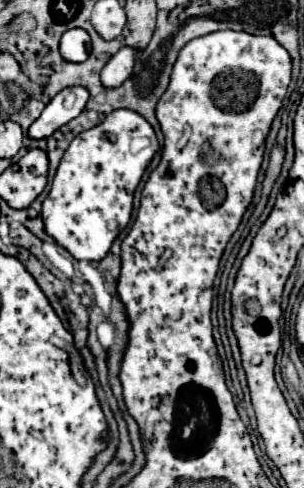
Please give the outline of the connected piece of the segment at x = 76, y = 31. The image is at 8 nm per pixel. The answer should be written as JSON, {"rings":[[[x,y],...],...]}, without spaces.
{"rings":[[[71,28],[61,36],[61,56],[67,62],[83,62],[91,52],[89,34],[81,28]]]}

